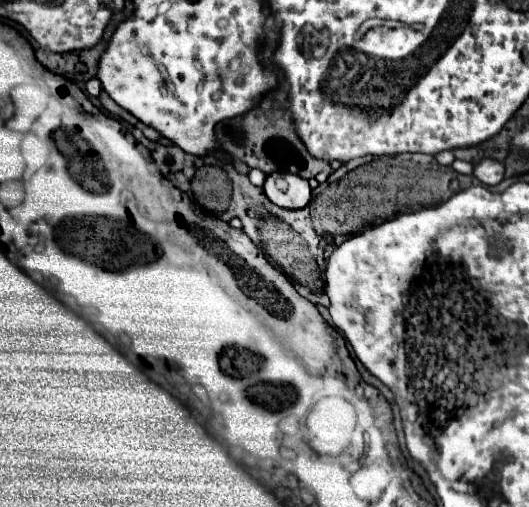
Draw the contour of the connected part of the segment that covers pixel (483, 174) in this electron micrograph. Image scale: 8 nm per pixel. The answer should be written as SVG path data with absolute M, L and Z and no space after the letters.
M484 159L474 167L472 175L476 175L484 185L498 185L504 179L504 165L494 159Z

